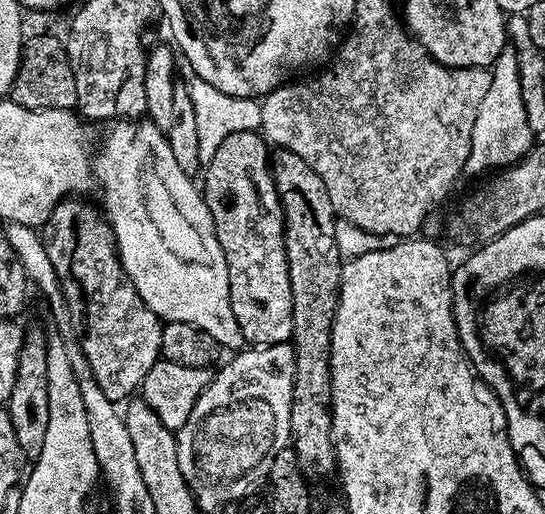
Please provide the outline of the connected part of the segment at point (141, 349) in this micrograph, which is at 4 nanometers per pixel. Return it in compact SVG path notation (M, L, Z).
M80 199L59 201L42 227L42 238L46 255L50 255L50 263L54 263L54 271L60 280L60 289L64 292L67 316L70 318L88 315L88 326L84 329L84 337L82 336L82 348L84 358L90 363L90 371L98 387L110 400L124 403L133 396L132 392L135 394L141 388L147 373L156 361L161 360L162 321L150 311L139 295L133 292L120 265L118 253L112 257L112 275L106 275L106 293L112 293L110 301L104 299L102 305L96 305L96 301L94 305L90 305L90 295L87 294L86 288L87 278L81 276L78 269L78 259L84 247L79 230L79 212L84 204L85 202Z

